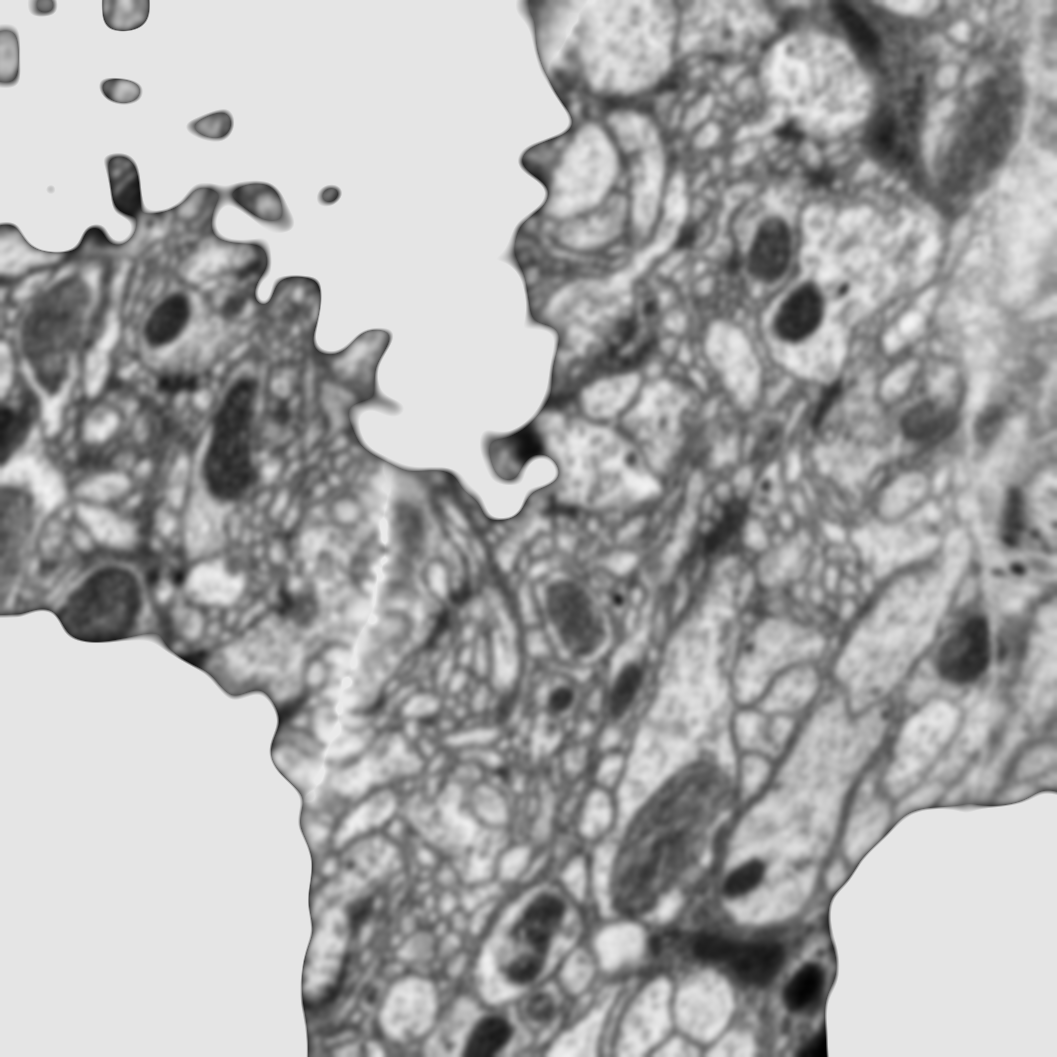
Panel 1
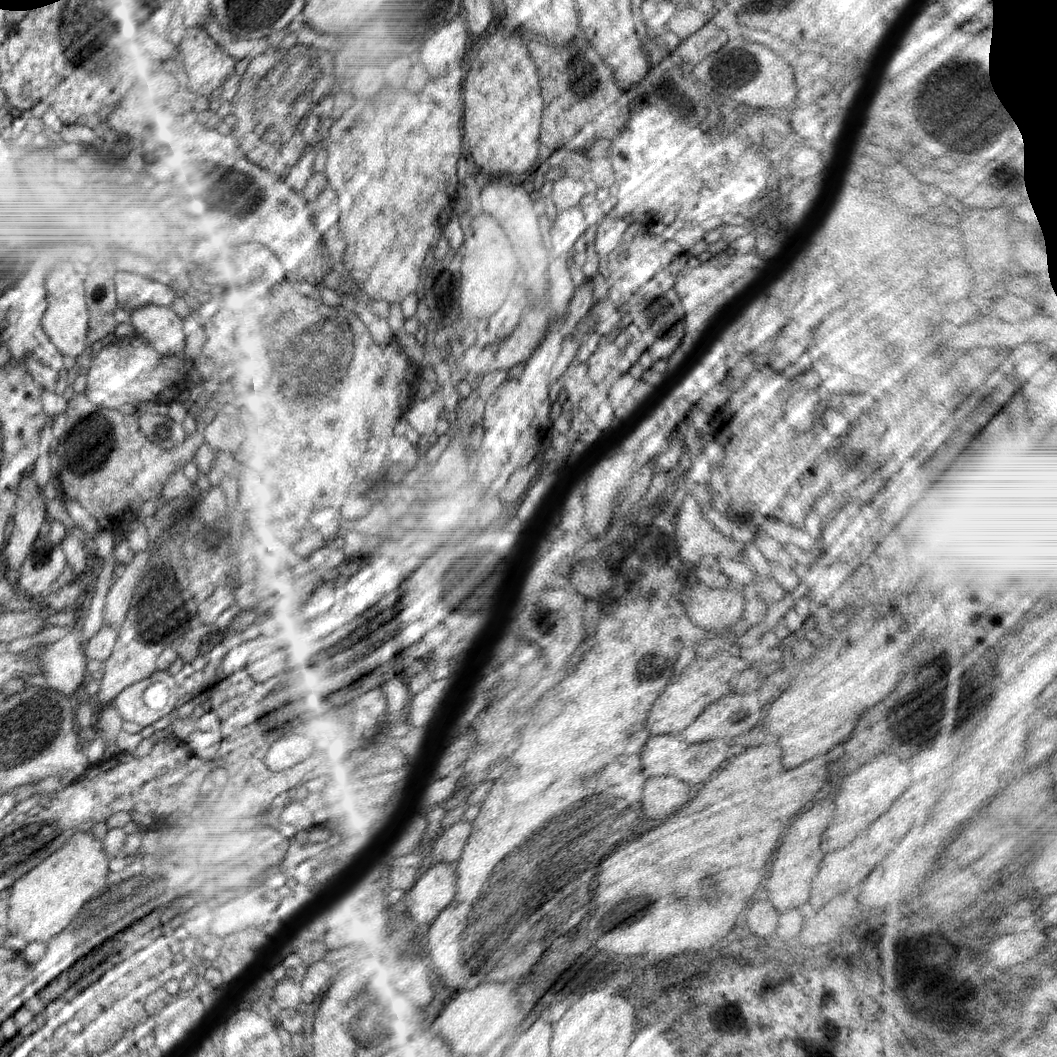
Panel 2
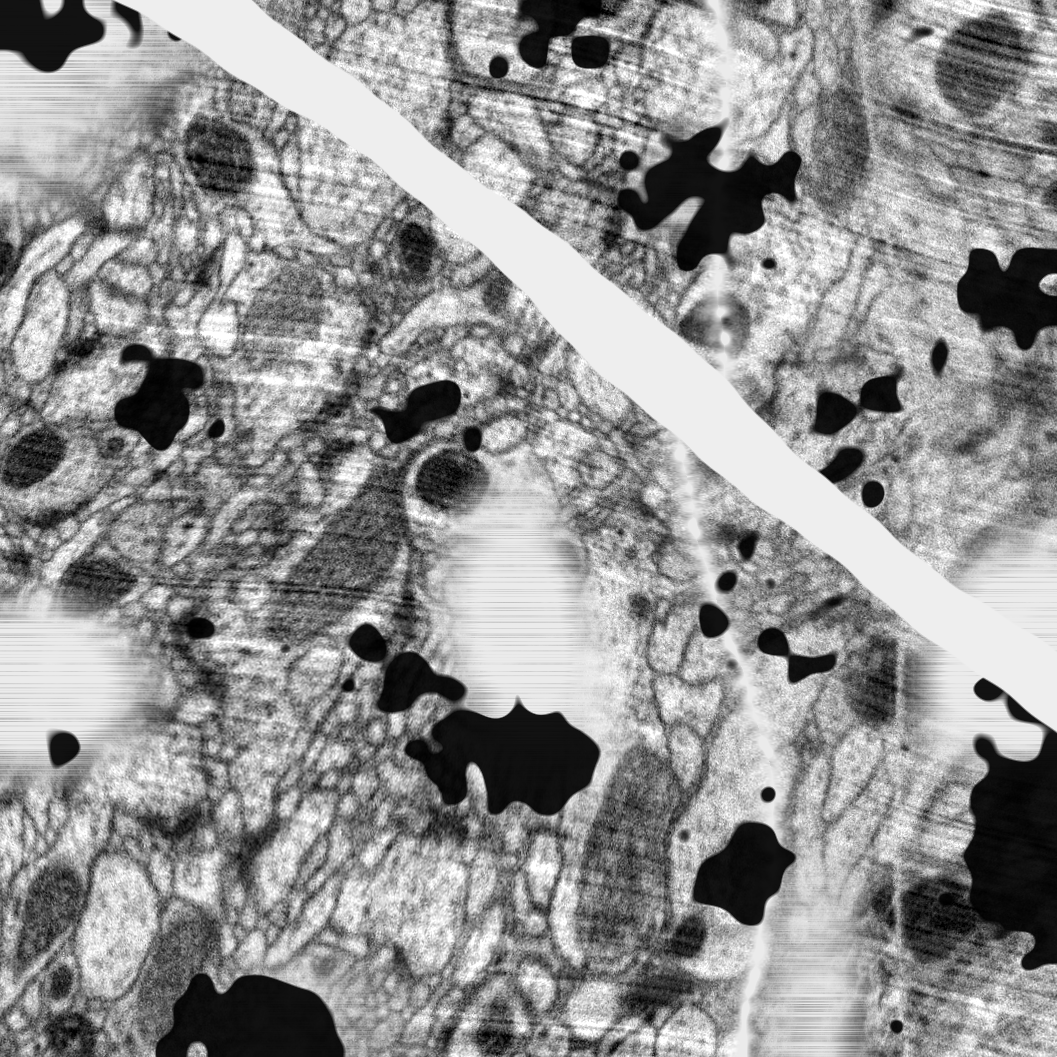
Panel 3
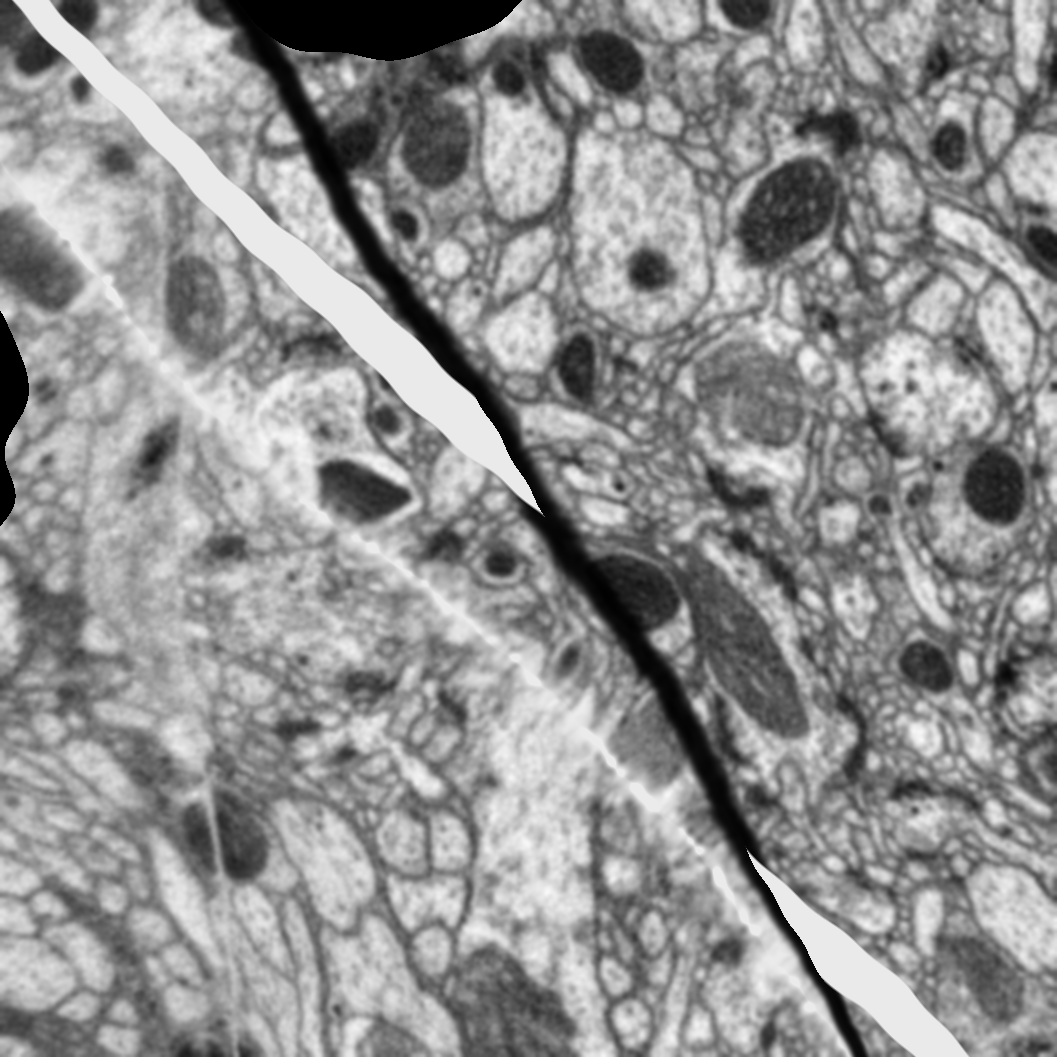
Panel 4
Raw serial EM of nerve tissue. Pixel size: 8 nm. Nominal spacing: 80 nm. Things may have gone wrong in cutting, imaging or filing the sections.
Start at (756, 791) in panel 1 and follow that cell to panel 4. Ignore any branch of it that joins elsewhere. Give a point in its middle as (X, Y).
(431, 950)

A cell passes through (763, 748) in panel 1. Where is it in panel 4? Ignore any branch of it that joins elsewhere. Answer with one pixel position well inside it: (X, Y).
(416, 903)

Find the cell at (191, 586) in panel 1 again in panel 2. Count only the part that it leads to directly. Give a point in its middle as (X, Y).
(128, 703)

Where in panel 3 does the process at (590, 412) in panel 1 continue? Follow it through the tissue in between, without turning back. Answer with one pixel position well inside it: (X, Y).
(501, 433)

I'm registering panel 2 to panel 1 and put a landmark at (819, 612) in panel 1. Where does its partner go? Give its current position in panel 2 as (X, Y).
(763, 651)

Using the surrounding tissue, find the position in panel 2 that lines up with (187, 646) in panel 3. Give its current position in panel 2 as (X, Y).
(219, 701)

